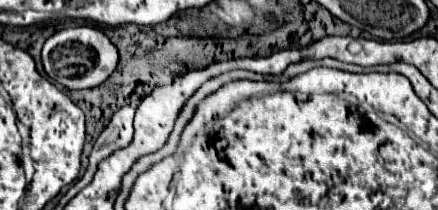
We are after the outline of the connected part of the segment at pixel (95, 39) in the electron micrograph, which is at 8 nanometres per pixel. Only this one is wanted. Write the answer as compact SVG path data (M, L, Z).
M89 25L57 31L43 45L45 73L67 89L91 89L105 83L107 77L115 71L117 63L119 63L117 47L111 43L111 39L103 31Z

